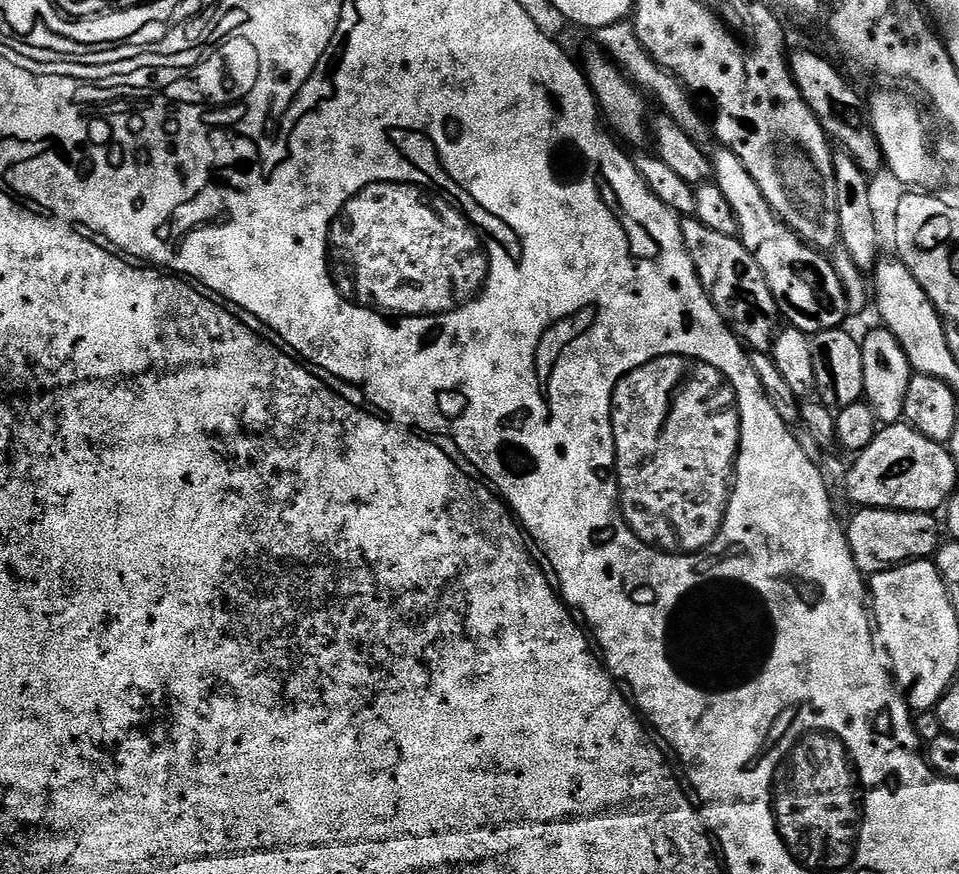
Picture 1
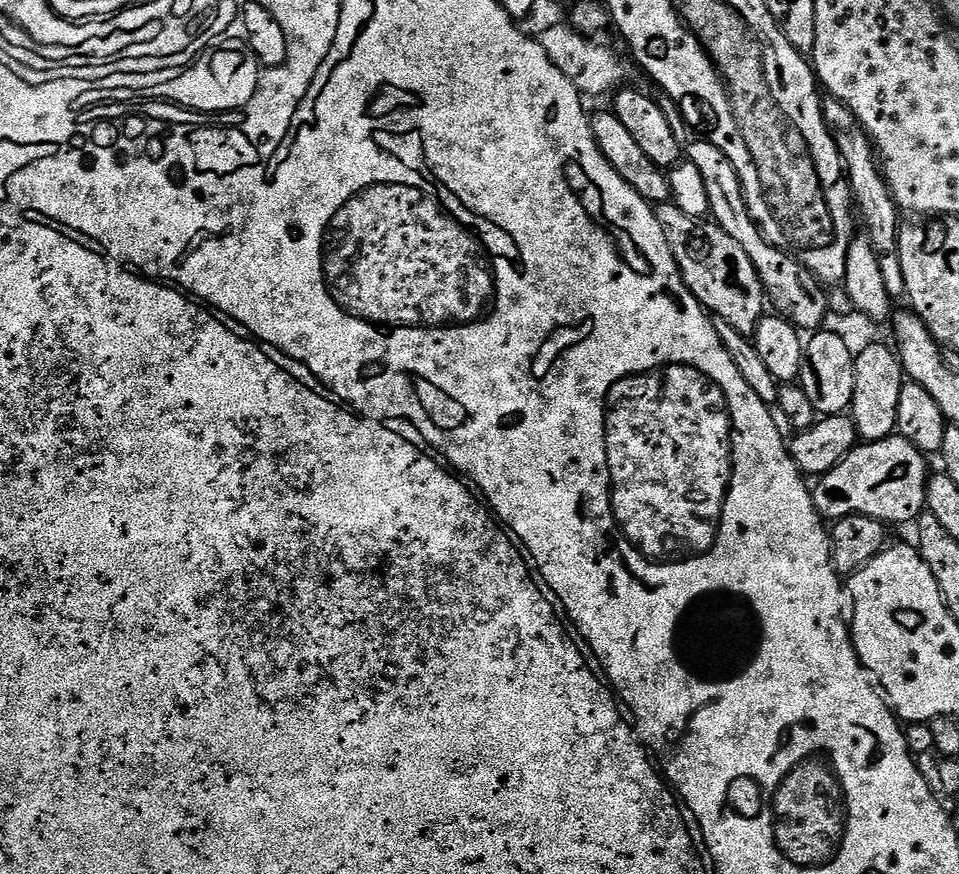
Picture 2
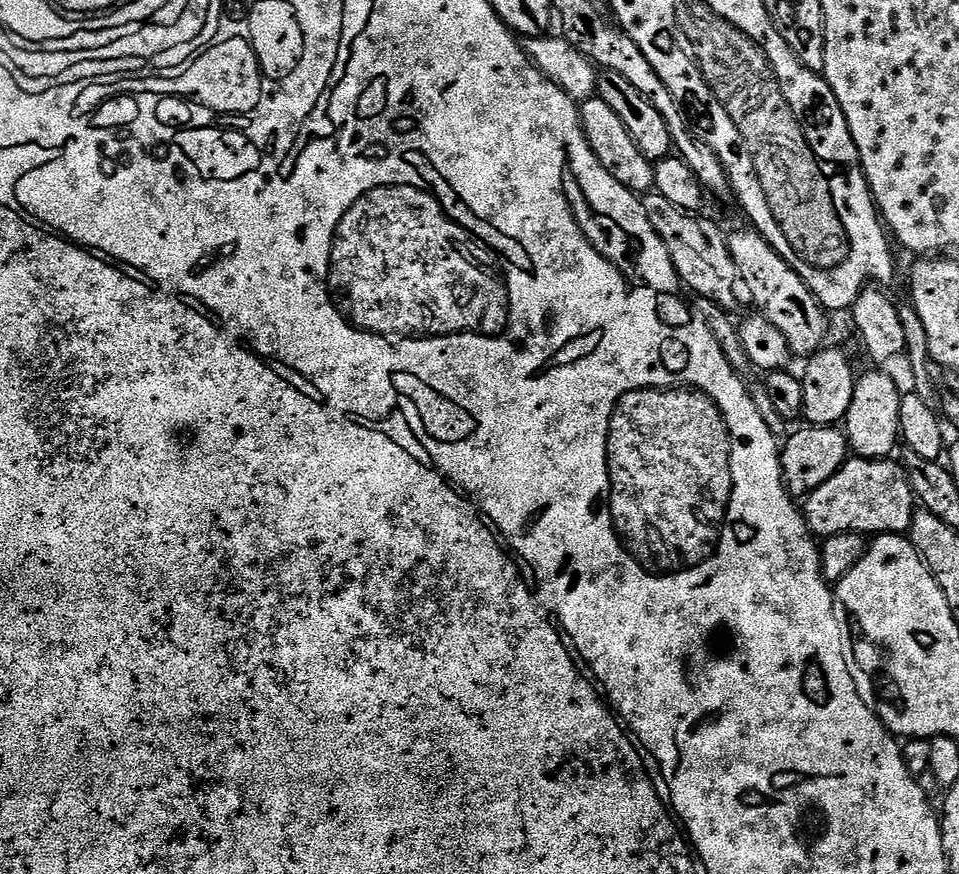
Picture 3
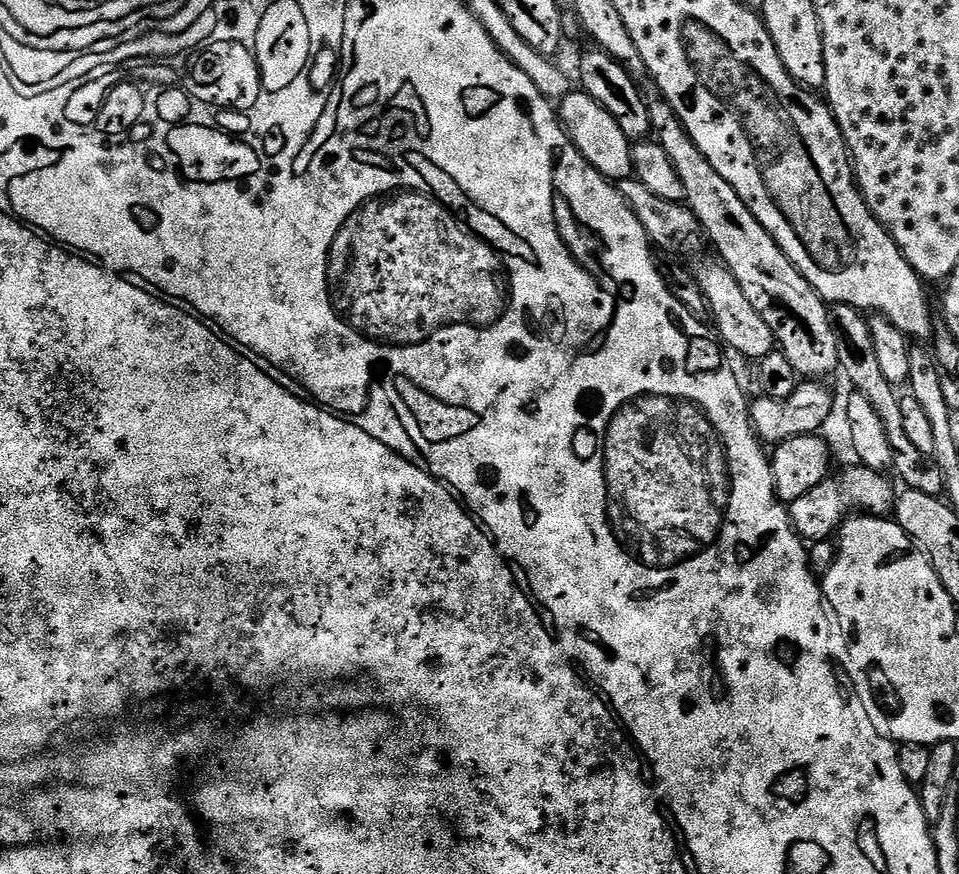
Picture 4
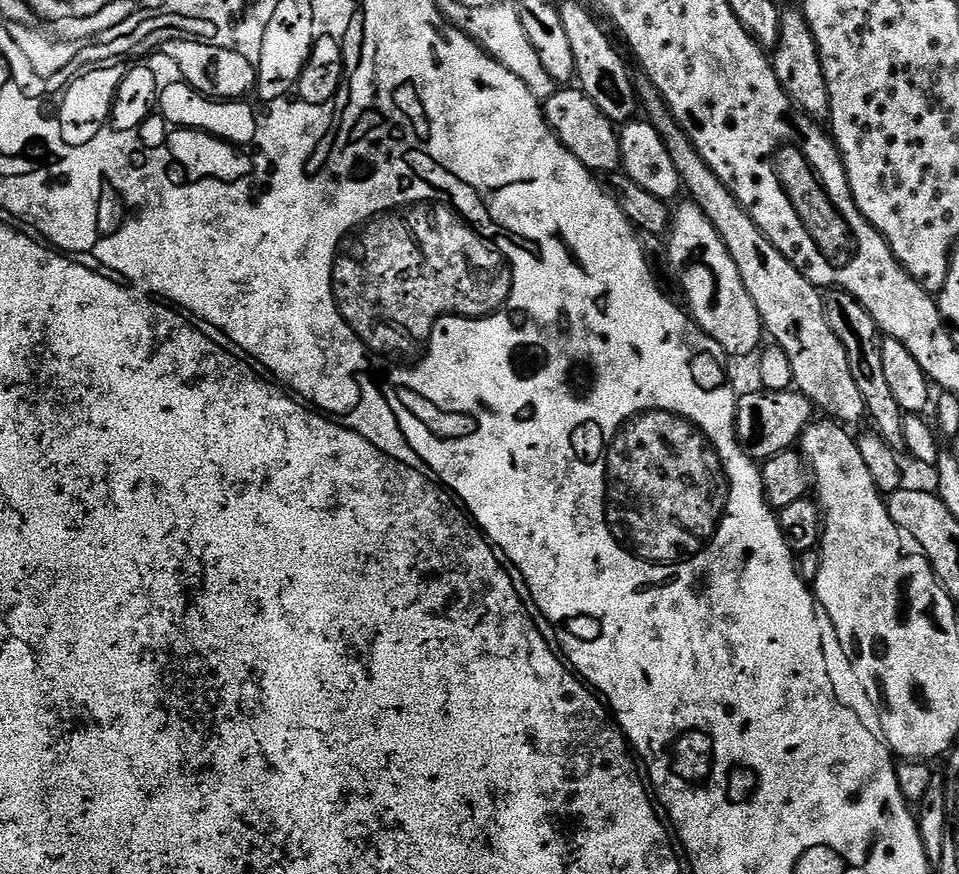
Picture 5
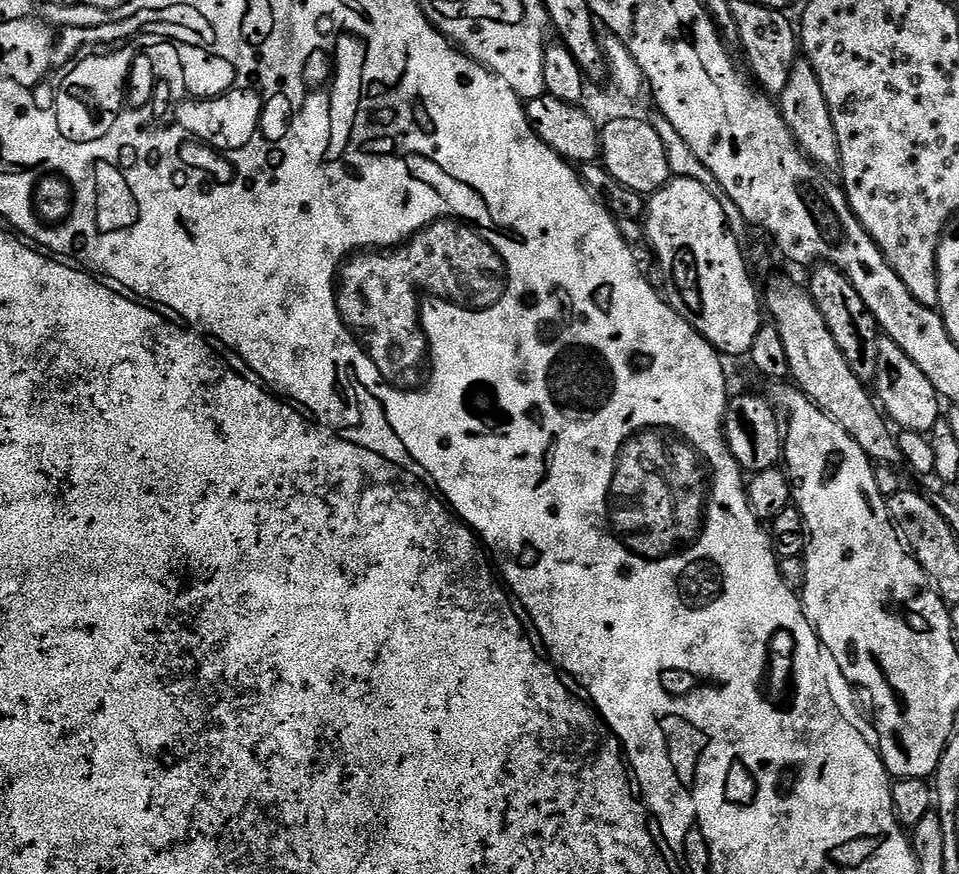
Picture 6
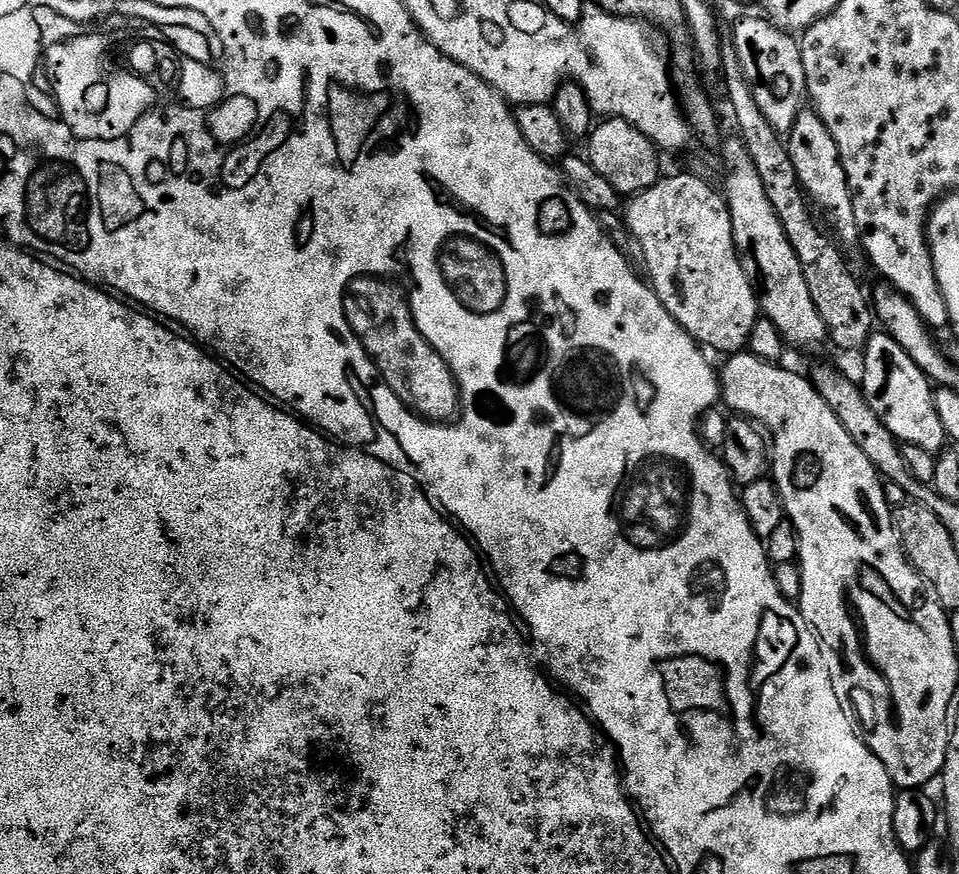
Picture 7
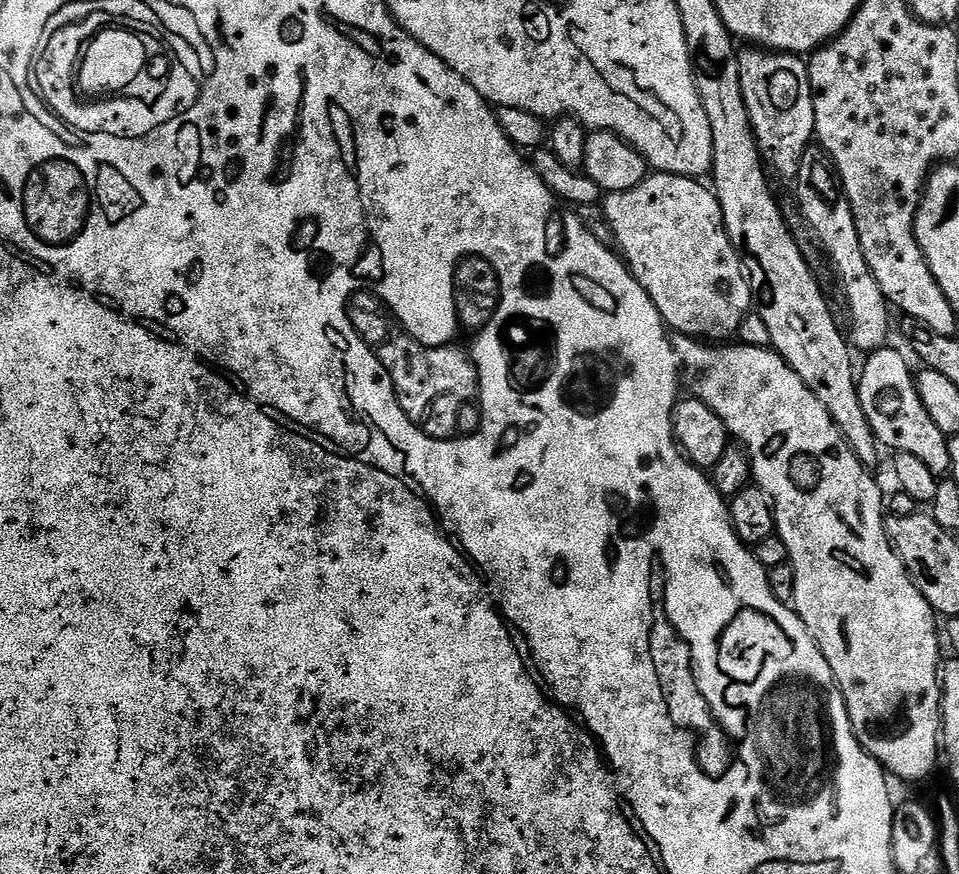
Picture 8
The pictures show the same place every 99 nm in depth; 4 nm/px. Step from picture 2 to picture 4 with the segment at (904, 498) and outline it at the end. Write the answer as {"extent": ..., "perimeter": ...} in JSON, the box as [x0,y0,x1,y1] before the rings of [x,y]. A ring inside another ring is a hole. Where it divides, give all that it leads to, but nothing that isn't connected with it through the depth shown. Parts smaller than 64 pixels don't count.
{"extent":[790,467,898,541],"perimeter":[[[855,467],[846,469],[841,476],[829,475],[827,480],[814,486],[814,490],[802,494],[802,498],[790,505],[792,527],[805,541],[829,539],[853,514],[871,514],[884,518],[893,511],[898,492],[897,489],[892,489],[887,475],[884,472],[875,472],[872,468]]]}

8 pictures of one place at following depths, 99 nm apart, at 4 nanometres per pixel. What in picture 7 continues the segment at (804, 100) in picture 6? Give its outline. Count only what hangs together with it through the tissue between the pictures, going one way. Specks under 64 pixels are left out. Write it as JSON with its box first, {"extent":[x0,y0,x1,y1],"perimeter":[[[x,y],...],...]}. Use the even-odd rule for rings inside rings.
{"extent":[786,106,860,246],"perimeter":[[[805,106],[800,111],[798,118],[794,120],[794,126],[786,133],[786,143],[790,162],[794,162],[794,170],[798,170],[800,185],[804,187],[807,199],[828,215],[833,228],[831,231],[838,237],[841,245],[847,246],[852,243],[855,245],[859,241],[860,231],[858,222],[854,218],[852,191],[846,182],[846,170],[838,154],[838,142],[834,142],[826,122],[814,107]]]}

